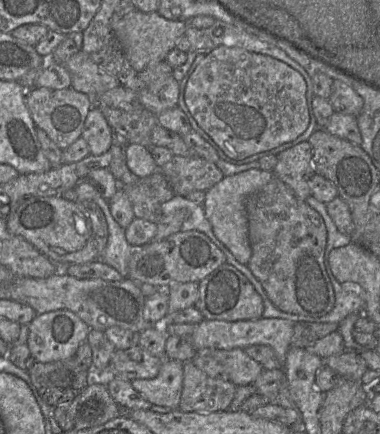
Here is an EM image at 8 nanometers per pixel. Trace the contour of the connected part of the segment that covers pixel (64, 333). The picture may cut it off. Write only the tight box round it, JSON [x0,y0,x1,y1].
[27,310,91,363]

